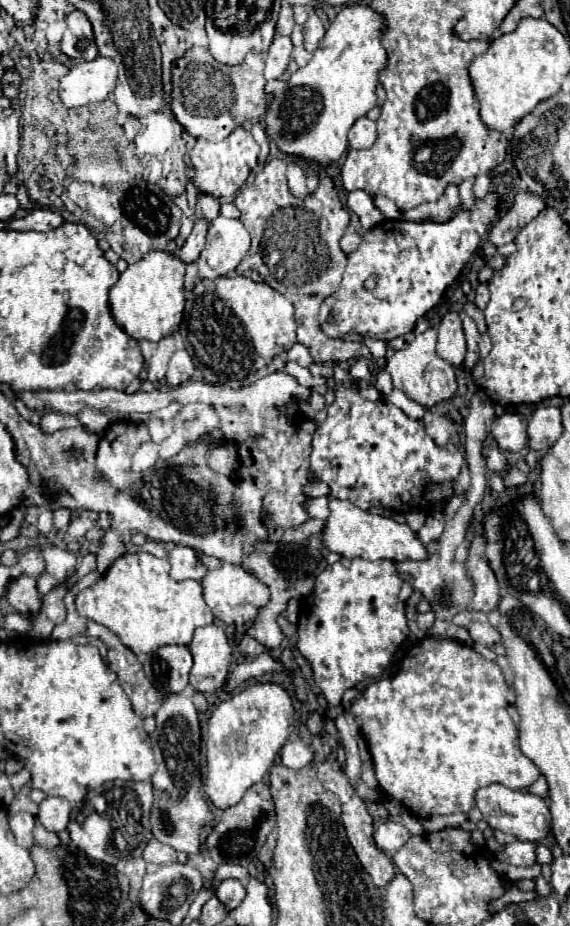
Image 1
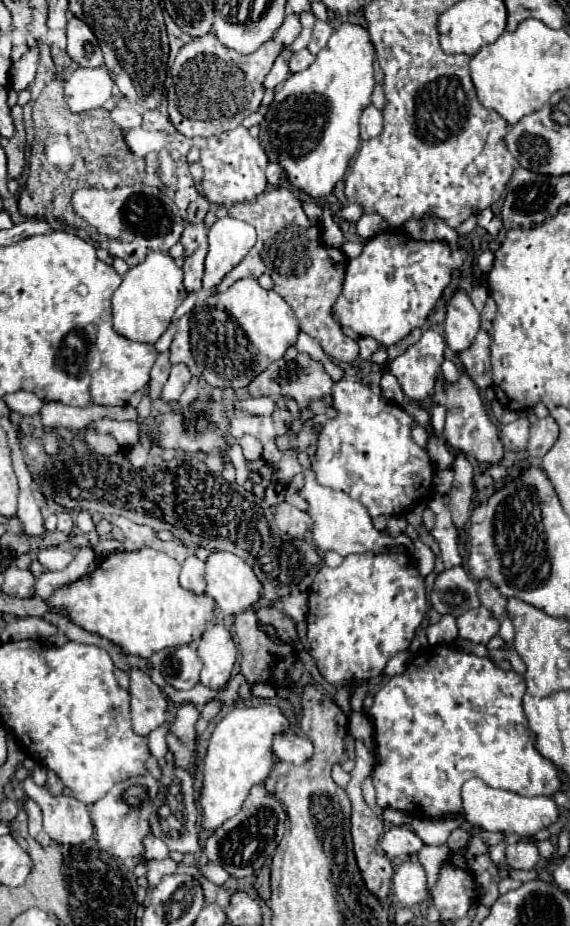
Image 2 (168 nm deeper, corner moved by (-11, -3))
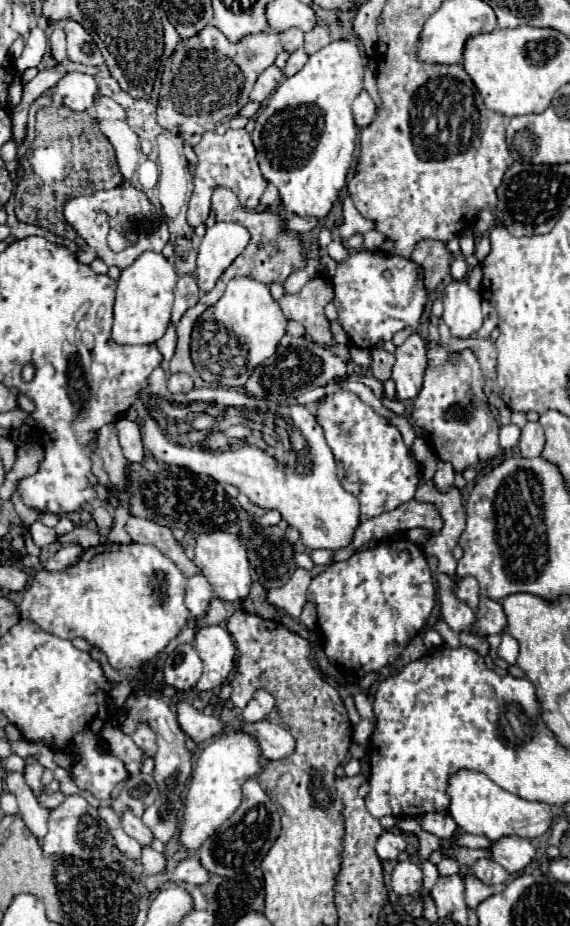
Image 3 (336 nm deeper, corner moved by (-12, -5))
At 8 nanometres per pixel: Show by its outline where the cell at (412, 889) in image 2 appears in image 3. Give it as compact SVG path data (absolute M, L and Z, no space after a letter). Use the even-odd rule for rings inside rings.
M399 861L393 869L391 889L397 895L415 895L423 885L423 871L413 861Z

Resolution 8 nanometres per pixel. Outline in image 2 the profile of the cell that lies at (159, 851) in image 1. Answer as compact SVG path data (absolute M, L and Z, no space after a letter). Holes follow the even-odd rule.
M146 835L142 839L144 843L144 857L146 859L166 859L168 857L168 849L166 843L154 835Z

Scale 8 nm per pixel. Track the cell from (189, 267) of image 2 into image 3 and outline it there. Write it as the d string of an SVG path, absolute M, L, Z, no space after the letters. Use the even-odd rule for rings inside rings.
M193 273L189 275L181 275L177 281L177 291L175 291L175 305L173 305L173 315L171 315L171 323L179 323L181 315L191 309L201 297L197 279Z

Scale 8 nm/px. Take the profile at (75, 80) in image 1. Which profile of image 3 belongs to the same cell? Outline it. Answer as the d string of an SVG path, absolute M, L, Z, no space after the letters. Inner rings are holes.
M67 73L55 87L53 93L61 97L61 103L73 111L87 111L95 105L99 87L93 75Z

